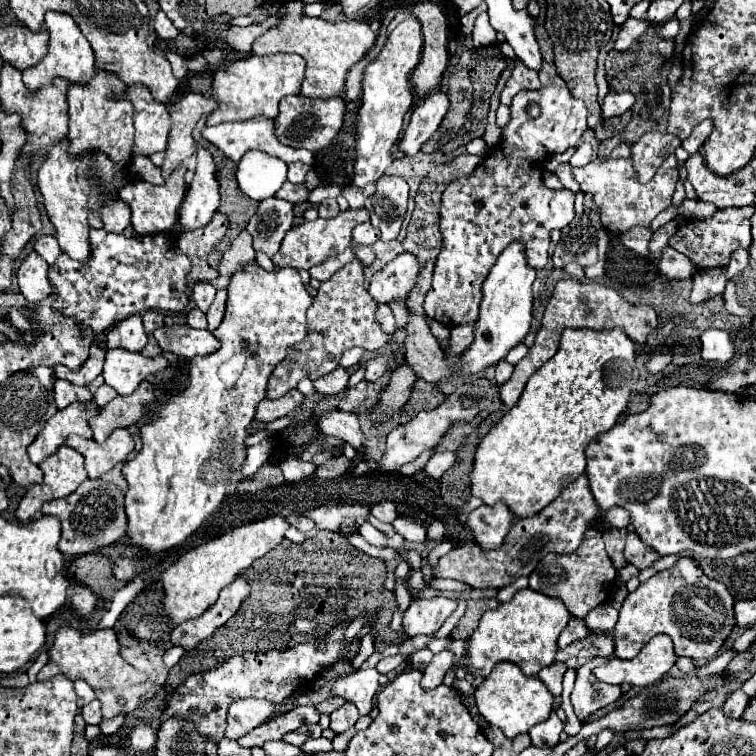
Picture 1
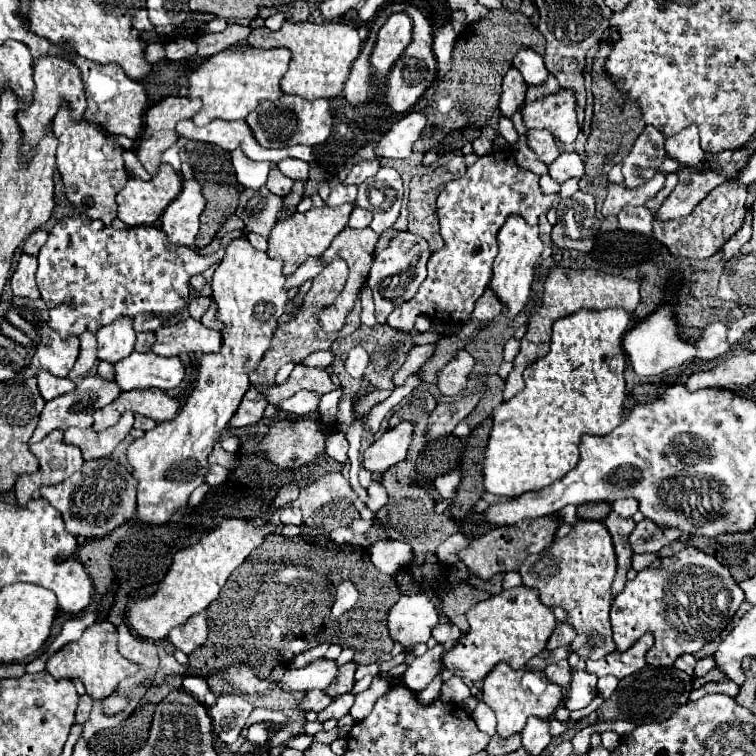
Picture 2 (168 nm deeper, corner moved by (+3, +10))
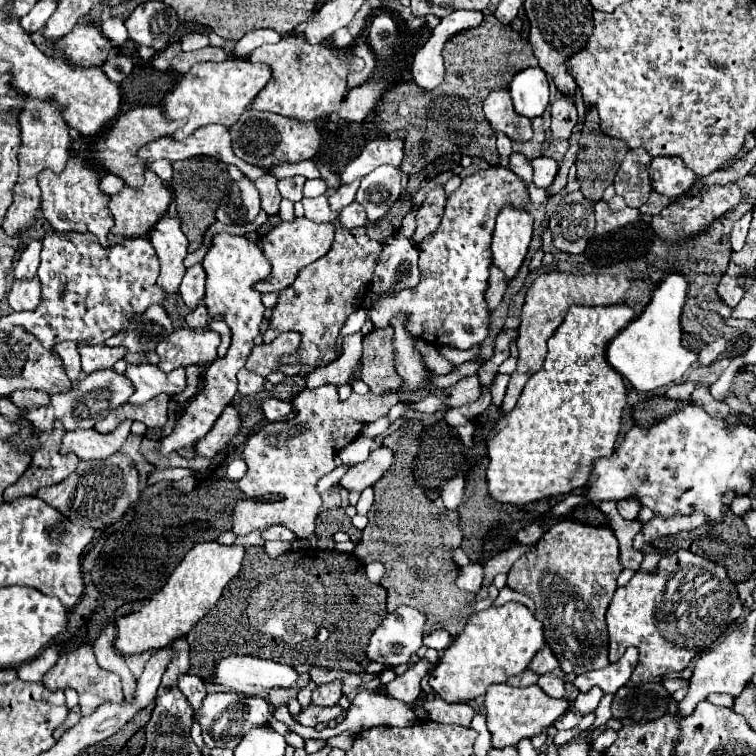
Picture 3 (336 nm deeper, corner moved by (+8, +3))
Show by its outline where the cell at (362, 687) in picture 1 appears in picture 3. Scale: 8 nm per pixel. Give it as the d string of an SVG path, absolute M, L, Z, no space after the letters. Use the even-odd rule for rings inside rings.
M229 657L215 667L213 683L245 695L267 695L271 689L289 689L299 673L283 663L257 657Z

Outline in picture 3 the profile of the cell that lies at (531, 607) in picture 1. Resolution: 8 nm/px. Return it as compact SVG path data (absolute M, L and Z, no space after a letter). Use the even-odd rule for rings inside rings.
M505 603L471 615L465 631L451 641L443 657L429 675L429 685L449 703L471 701L487 691L489 685L507 681L525 671L533 655L545 645L543 623L521 603Z

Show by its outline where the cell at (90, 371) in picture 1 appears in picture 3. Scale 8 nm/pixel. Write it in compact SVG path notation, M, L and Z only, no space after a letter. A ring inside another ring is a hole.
M63 341L57 347L53 347L53 351L63 359L65 363L65 373L71 381L77 381L81 375L81 355L79 355L79 347L73 341Z

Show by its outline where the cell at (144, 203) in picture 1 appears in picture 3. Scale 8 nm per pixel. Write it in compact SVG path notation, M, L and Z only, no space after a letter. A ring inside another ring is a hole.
M151 169L145 171L145 185L141 189L131 189L125 187L121 193L111 197L109 209L111 215L115 219L115 227L111 229L117 235L125 235L125 237L145 237L149 235L149 231L155 227L155 223L167 213L167 207L173 199L171 191L167 189L167 185L159 179L159 175L155 175Z

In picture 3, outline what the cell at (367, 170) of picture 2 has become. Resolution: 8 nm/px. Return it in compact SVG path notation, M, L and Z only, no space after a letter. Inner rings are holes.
M353 181L353 183L347 183L347 185L341 185L331 197L329 197L329 203L331 203L331 209L335 211L341 211L343 207L347 207L353 199L355 199L355 193L359 189L359 181Z

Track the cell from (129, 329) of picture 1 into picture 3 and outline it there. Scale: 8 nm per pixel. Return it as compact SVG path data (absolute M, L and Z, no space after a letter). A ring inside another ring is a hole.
M81 345L79 351L85 373L109 369L127 353L125 347L107 347L107 345Z

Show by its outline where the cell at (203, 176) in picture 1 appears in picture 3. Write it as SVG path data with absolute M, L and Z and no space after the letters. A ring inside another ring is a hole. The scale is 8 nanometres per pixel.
M163 215L161 221L153 227L149 241L153 243L157 257L161 261L161 273L157 283L165 287L165 291L175 293L179 289L179 283L185 275L183 259L187 255L187 237L181 231L181 217L179 215Z

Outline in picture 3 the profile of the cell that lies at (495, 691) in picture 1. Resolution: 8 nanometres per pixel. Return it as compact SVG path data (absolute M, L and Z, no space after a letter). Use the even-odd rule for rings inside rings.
M497 683L497 685L491 685L485 693L487 729L491 733L493 747L517 745L523 737L533 737L541 733L543 729L551 727L567 709L569 709L567 699L553 699L539 685L519 689L507 683Z

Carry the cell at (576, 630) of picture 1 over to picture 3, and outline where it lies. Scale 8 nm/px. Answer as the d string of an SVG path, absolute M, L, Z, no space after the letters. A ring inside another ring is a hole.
M545 645L545 647L533 657L533 661L531 661L531 665L529 665L529 669L535 671L535 673L539 673L539 675L549 673L549 671L553 671L553 669L557 669L557 667L559 667L557 657L555 657L555 653L553 653L553 649L551 649L549 645Z

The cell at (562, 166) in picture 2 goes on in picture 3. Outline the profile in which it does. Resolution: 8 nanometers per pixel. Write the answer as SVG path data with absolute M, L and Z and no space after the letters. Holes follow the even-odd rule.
M537 157L531 161L533 163L533 183L537 187L543 187L547 189L555 177L557 177L557 171L559 171L559 163L555 159L549 159L549 157Z

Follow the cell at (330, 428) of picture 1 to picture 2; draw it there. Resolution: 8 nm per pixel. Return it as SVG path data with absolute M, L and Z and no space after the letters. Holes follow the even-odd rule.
M302 390L302 392L296 392L294 396L282 400L278 404L278 408L292 412L292 414L298 414L298 416L314 416L318 410L318 402L320 402L320 398L314 392Z

